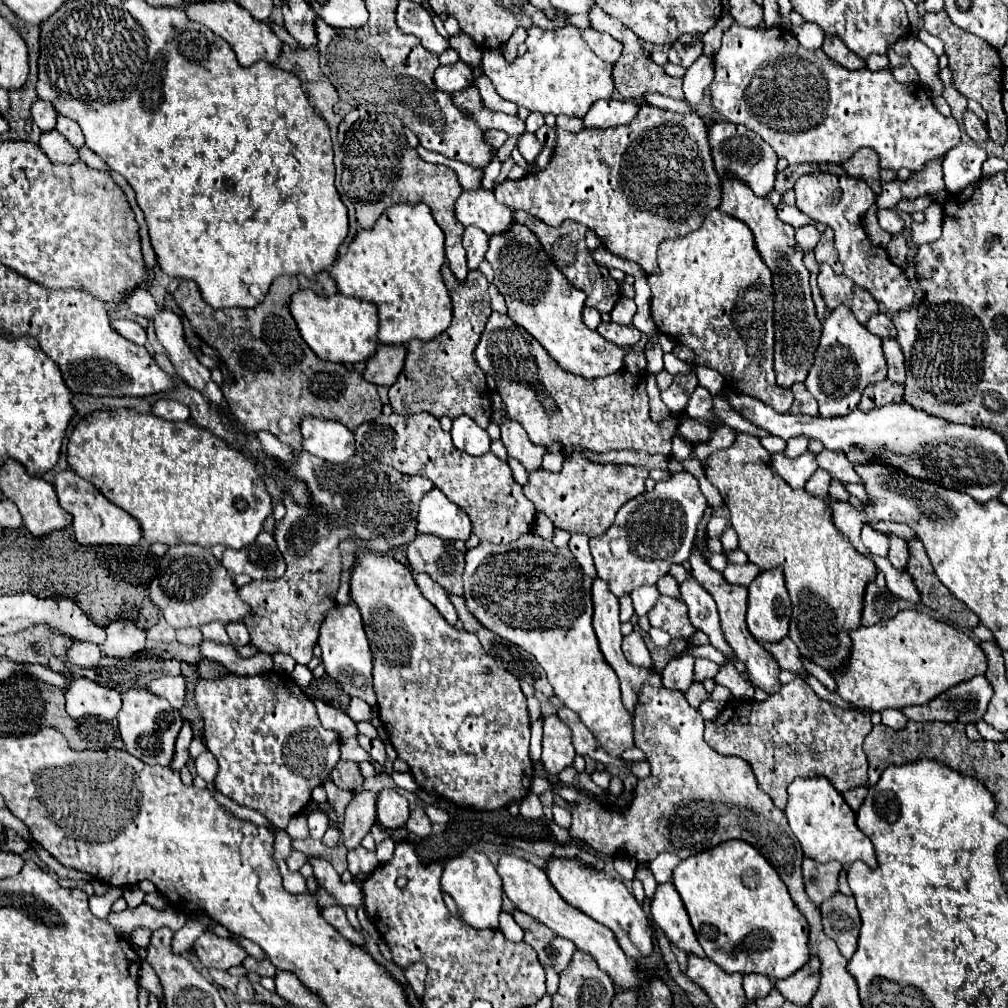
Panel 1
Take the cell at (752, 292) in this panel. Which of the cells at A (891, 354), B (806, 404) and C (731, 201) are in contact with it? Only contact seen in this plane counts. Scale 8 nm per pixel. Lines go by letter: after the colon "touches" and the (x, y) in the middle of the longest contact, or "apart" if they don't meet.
A: apart
B: touches (792, 401)
C: touches (771, 287)

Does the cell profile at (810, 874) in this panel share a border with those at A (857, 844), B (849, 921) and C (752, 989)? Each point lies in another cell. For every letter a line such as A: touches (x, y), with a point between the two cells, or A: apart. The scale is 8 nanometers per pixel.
A: touches (824, 862)
B: touches (828, 897)
C: apart

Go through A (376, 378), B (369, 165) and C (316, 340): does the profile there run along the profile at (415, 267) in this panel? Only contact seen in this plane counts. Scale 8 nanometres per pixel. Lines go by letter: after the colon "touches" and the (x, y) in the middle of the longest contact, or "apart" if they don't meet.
A: touches (391, 344)
B: touches (431, 215)
C: touches (366, 301)

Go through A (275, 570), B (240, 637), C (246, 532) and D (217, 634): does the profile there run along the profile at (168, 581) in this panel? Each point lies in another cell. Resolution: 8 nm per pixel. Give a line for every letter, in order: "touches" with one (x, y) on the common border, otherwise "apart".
A: touches (225, 568)
B: touches (233, 622)
C: touches (191, 543)
D: touches (213, 621)

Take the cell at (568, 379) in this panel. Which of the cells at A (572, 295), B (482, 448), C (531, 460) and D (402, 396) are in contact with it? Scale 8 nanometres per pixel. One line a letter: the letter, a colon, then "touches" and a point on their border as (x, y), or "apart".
A: touches (553, 358)
B: apart
C: touches (526, 432)
D: touches (477, 344)

